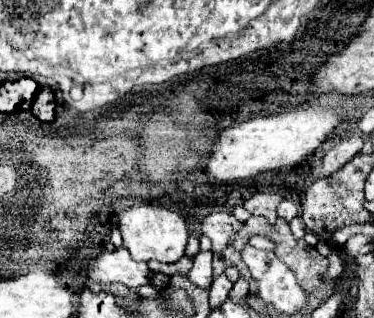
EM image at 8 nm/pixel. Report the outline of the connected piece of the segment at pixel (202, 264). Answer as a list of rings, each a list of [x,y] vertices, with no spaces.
[[[199,251],[199,253],[195,255],[195,259],[193,259],[193,269],[187,273],[187,279],[189,279],[193,285],[197,285],[197,287],[201,287],[201,289],[205,289],[205,291],[209,291],[209,285],[211,285],[211,279],[213,279],[211,255],[213,255],[213,253],[203,253],[203,251]]]

